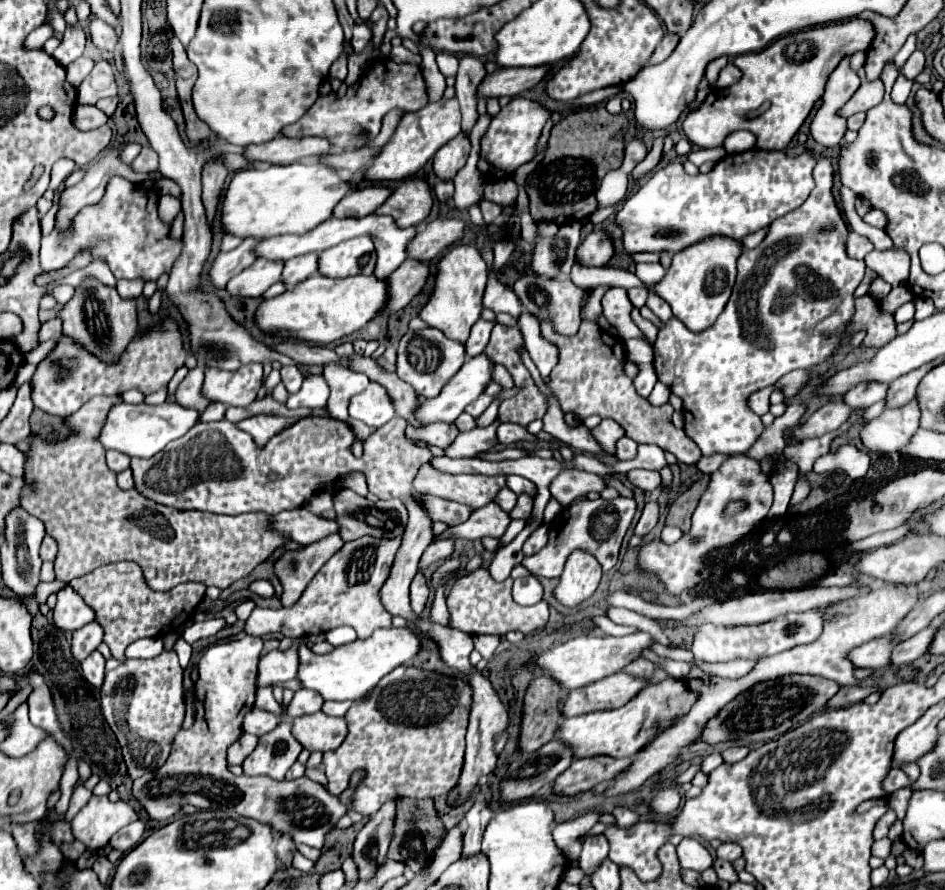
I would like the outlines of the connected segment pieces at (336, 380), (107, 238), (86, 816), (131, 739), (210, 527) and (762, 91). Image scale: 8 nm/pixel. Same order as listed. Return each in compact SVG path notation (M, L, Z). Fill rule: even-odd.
M328 364L322 374L330 386L328 412L332 418L346 422L348 420L348 398L362 392L370 384L370 380L360 372L344 370L334 364Z
M114 176L110 178L108 182L108 188L106 188L106 194L102 198L102 202L98 206L88 206L84 208L76 218L74 218L74 228L72 228L72 234L68 238L64 238L62 234L58 234L56 230L52 230L52 234L44 236L42 238L42 246L40 246L40 266L42 268L62 268L66 266L72 256L90 246L92 252L94 252L94 258L104 258L112 268L116 268L118 272L130 272L130 274L120 274L122 278L130 276L130 278L138 278L142 276L144 280L156 280L164 270L170 272L174 260L178 258L180 250L182 250L182 242L180 240L170 240L170 228L166 224L160 222L158 218L158 192L154 190L136 190L134 184L122 176Z
M92 796L74 816L72 834L88 848L100 848L110 840L112 834L134 820L138 820L138 816L124 800L112 802L108 796Z
M94 650L82 662L82 674L92 686L102 686L102 714L116 734L122 756L132 778L140 778L146 772L158 770L170 754L172 740L182 728L186 704L182 686L182 668L176 658L176 650L162 650L156 658L138 660L126 658L116 670L104 678L106 658ZM104 682L104 684L102 684Z
M96 396L92 398L90 402L86 402L86 406L82 406L76 414L64 418L64 428L68 430L66 436L58 436L58 438L50 438L50 440L44 440L40 434L30 434L30 450L24 454L26 462L24 462L24 482L30 482L30 486L38 486L38 490L34 490L34 494L26 494L26 498L22 500L22 506L38 516L44 526L46 526L46 534L48 536L54 536L56 538L56 544L58 544L58 556L54 560L54 572L56 572L56 580L68 584L72 578L76 576L82 576L82 574L88 574L92 570L96 570L98 566L102 564L110 564L110 562L118 562L118 560L134 560L136 564L140 564L142 572L144 572L144 578L146 578L146 584L152 588L152 590L158 590L158 592L166 592L166 590L172 590L174 586L182 584L182 582L204 582L206 586L218 586L220 590L228 588L232 582L240 580L242 578L242 570L244 570L244 576L248 576L260 562L264 562L278 546L282 546L284 538L276 532L270 532L268 530L268 514L264 512L250 512L250 514L238 514L238 516L220 516L220 514L210 514L210 512L200 512L200 510L176 510L176 508L170 508L170 506L162 506L162 504L156 504L148 498L144 498L142 494L138 494L136 490L120 490L118 484L116 484L116 472L112 472L108 466L106 466L106 460L104 460L104 448L94 440L104 424L104 418L108 414L108 410L114 406L114 404L120 404L122 398L120 396Z
M852 18L848 22L792 32L760 52L736 56L734 64L742 70L742 80L734 86L710 92L710 96L706 96L694 112L688 112L684 120L684 134L700 148L716 148L722 146L726 134L734 130L750 130L756 136L756 148L786 150L810 114L814 102L820 100L830 72L844 56L866 50L872 38L872 24ZM756 110L762 110L762 114L750 118L750 112Z

